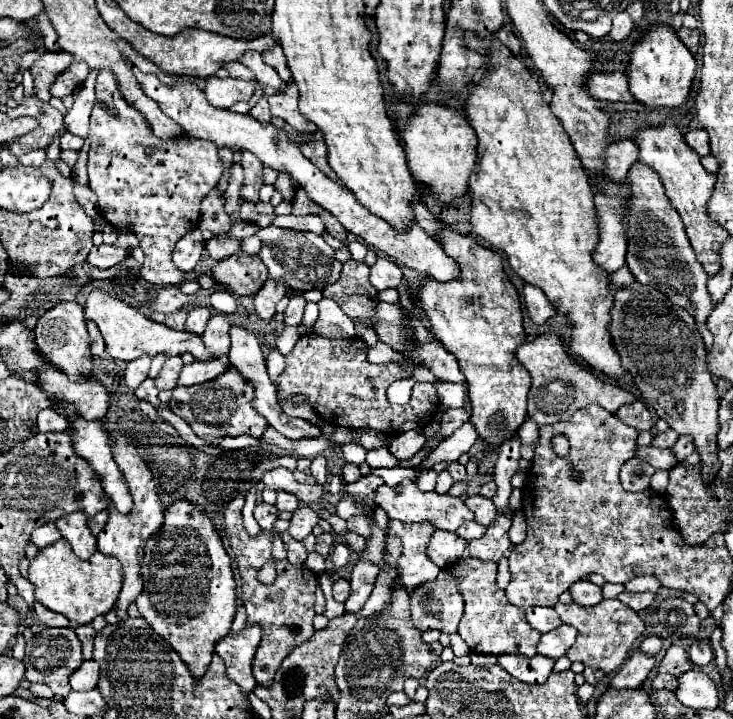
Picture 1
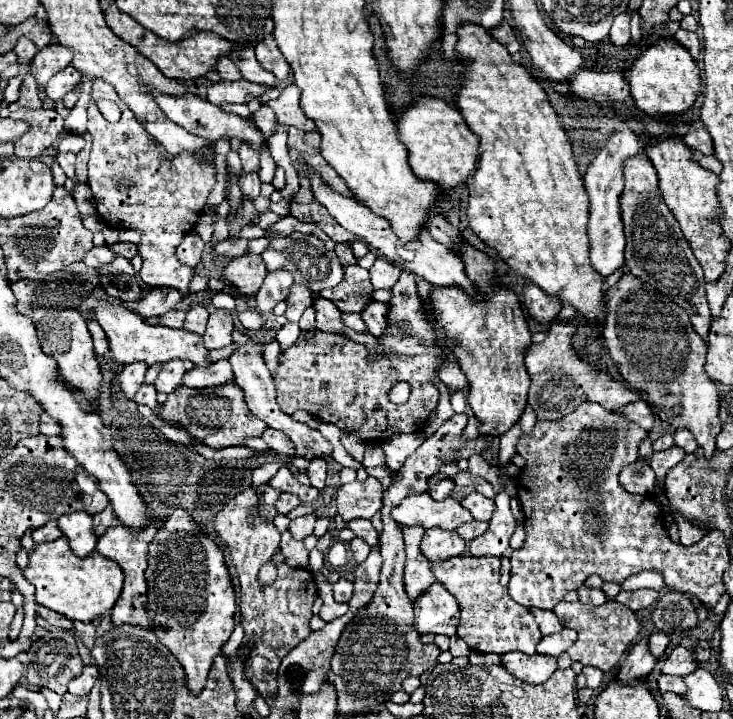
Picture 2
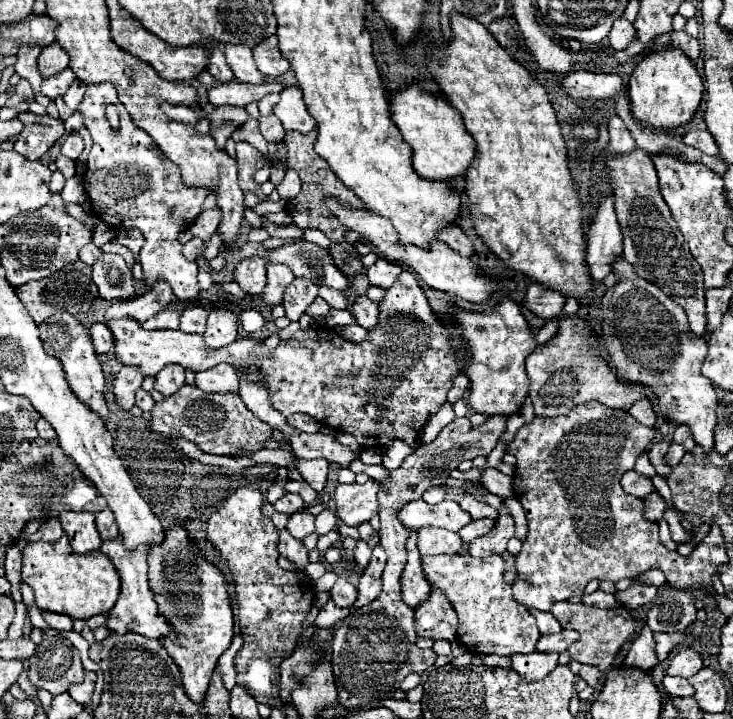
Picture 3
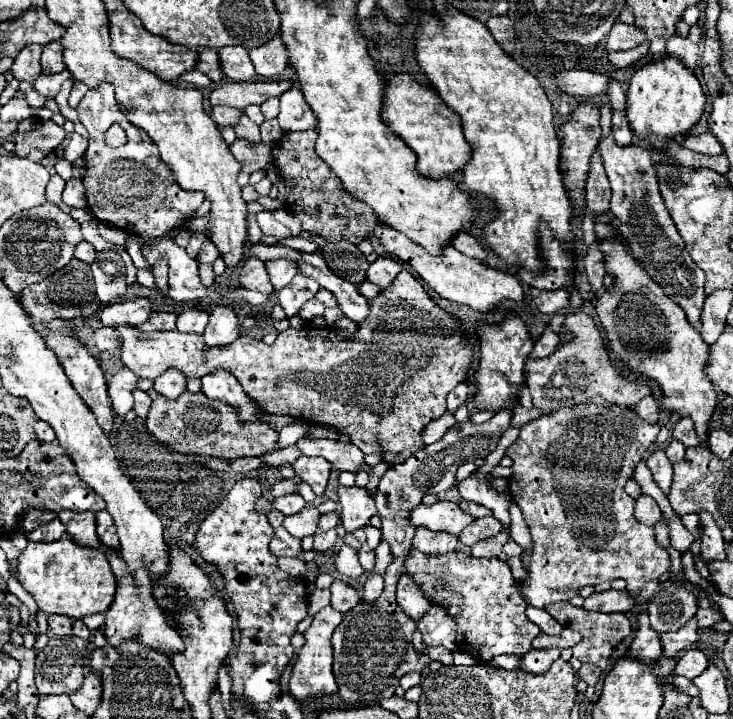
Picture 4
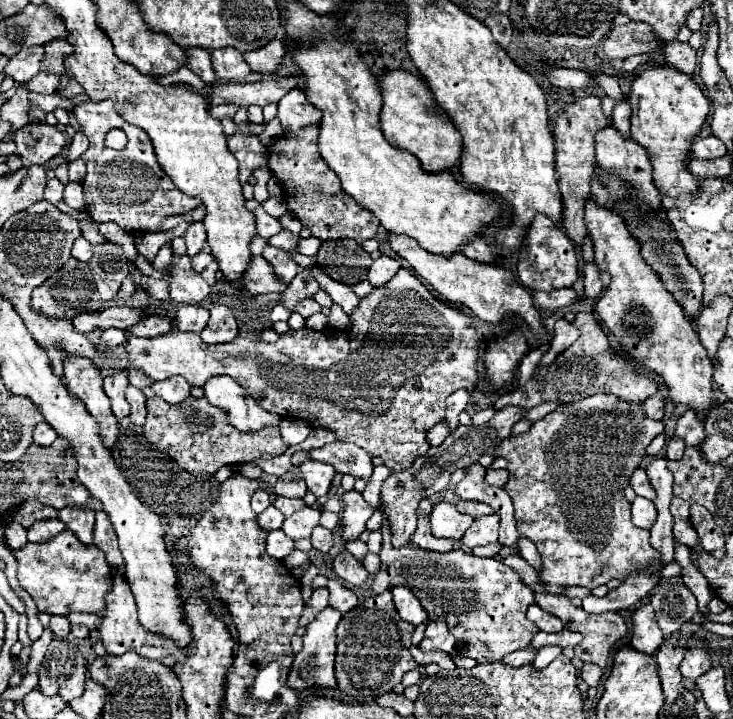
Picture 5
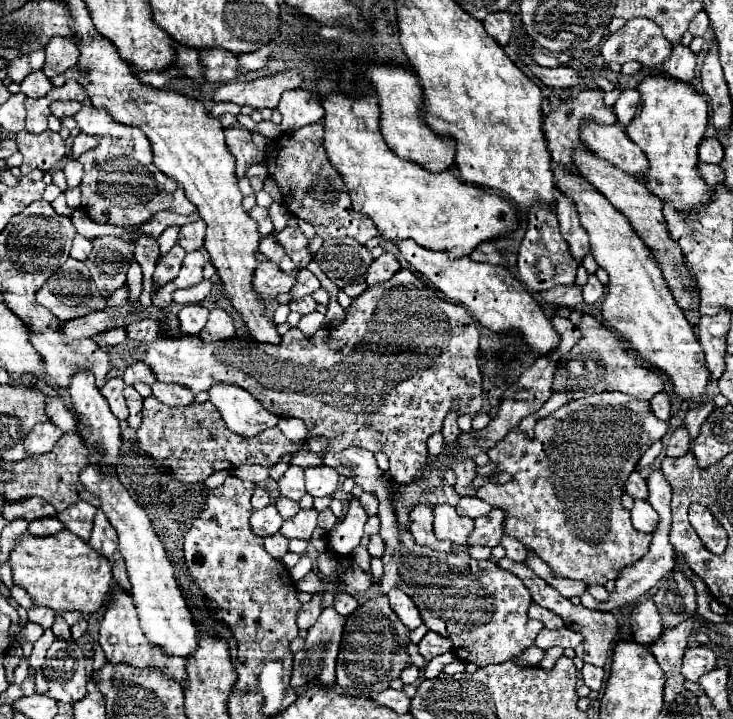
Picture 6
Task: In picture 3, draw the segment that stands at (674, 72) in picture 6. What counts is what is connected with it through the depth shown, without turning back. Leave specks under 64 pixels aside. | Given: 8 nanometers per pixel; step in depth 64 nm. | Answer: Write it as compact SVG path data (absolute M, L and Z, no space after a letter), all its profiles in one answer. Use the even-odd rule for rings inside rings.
M672 32L672 40L670 44L678 50L682 50L690 60L696 60L700 56L700 46L698 46L698 40L688 36L686 32Z

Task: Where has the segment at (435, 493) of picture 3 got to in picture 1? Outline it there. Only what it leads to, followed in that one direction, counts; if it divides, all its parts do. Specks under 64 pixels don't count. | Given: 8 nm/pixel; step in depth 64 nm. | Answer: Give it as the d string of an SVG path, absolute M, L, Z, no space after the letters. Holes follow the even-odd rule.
M444 470L438 473L435 491L439 494L446 494L448 493L453 483L454 483L454 480L450 476L449 472L447 470Z

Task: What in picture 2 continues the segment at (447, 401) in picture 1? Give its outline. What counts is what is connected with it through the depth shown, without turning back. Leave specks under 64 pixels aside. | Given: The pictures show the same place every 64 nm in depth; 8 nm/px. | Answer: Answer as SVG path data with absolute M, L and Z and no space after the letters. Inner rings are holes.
M460 390L460 392L454 392L450 394L450 402L452 402L452 408L454 412L466 412L466 390Z

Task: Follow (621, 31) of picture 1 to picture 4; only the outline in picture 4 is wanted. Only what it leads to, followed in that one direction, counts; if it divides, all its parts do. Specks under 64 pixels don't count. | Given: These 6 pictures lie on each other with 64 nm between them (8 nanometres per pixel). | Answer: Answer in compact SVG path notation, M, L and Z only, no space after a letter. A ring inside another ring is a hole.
M616 22L608 34L606 40L606 52L622 52L622 50L632 50L636 46L640 46L642 42L646 42L644 32L640 32L640 28L636 26L628 26L622 22Z

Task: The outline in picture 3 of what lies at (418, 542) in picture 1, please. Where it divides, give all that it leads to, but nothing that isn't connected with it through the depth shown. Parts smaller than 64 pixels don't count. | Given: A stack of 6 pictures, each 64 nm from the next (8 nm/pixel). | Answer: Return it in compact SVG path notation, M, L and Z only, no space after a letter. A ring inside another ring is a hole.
M416 532L410 534L408 538L408 564L402 572L402 580L400 580L400 590L402 590L402 600L404 604L410 604L412 610L416 610L422 600L428 598L430 592L430 584L424 578L424 572L420 568L420 552L416 548Z

